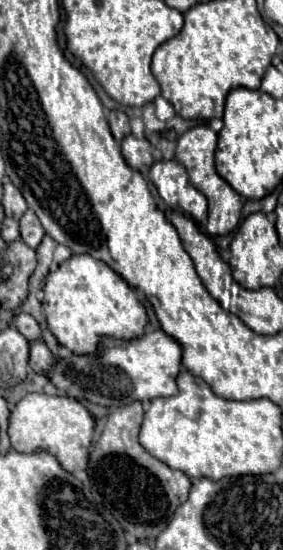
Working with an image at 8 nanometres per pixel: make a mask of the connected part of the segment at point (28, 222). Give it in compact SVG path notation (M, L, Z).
M27 209L25 215L21 217L21 239L31 249L37 249L43 237L45 237L45 231L43 231L43 225L39 223L39 217L35 215L35 211Z

